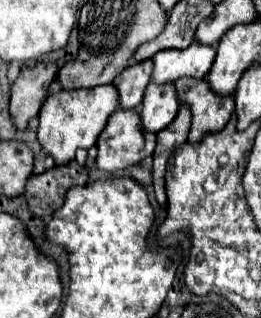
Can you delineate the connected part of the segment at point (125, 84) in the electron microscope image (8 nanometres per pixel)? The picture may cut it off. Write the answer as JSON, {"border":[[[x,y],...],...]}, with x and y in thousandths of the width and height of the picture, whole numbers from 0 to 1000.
{"border":[[[544,192],[521,204],[483,211],[444,248],[437,274],[460,292],[460,336],[467,343],[529,343],[552,305],[552,286],[575,261],[582,230],[582,192]]]}

